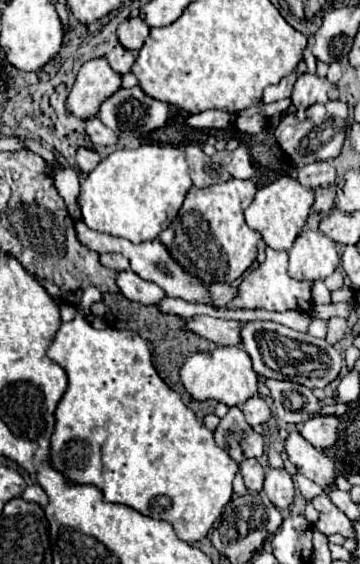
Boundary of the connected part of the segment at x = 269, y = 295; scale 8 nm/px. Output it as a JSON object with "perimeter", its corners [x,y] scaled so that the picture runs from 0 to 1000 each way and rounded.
{"perimeter":[[[739,438],[739,463],[722,466],[706,484],[689,484],[661,509],[661,527],[628,541],[628,548],[739,548],[739,551],[794,551],[794,548],[833,548],[861,551],[861,509],[867,502],[806,495],[800,484],[800,449],[761,445]]]}

